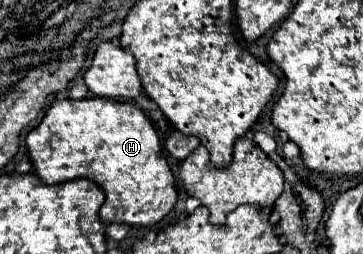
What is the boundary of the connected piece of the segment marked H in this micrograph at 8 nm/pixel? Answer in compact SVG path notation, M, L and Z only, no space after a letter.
M100 97L90 99L56 99L38 127L26 135L28 157L32 161L34 173L44 183L62 183L72 179L94 181L104 193L106 201L100 207L102 223L126 223L138 227L150 227L158 223L176 203L176 185L172 171L166 163L158 133L154 131L150 119L134 105L126 101L110 101Z

